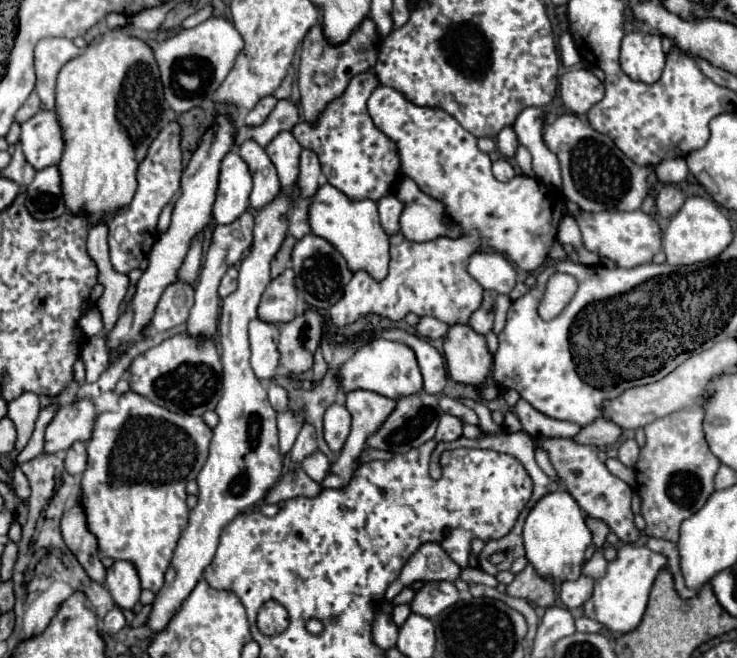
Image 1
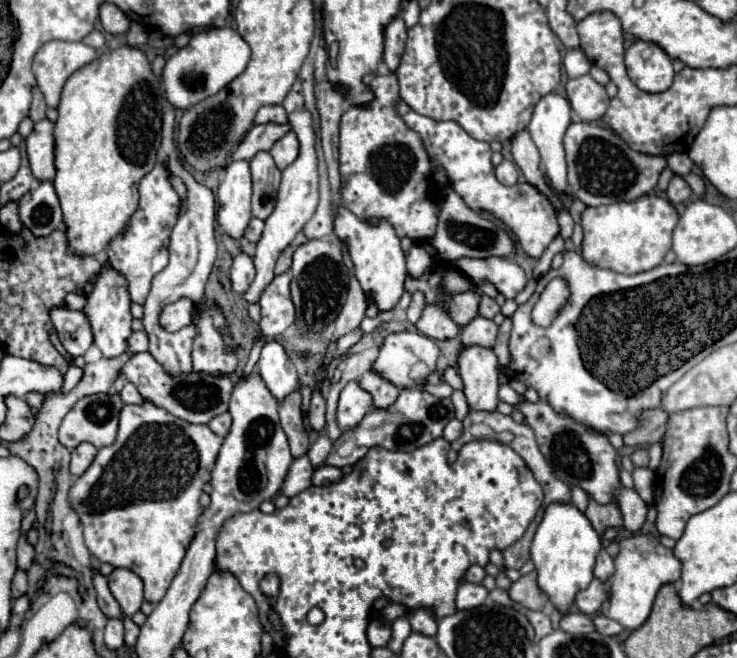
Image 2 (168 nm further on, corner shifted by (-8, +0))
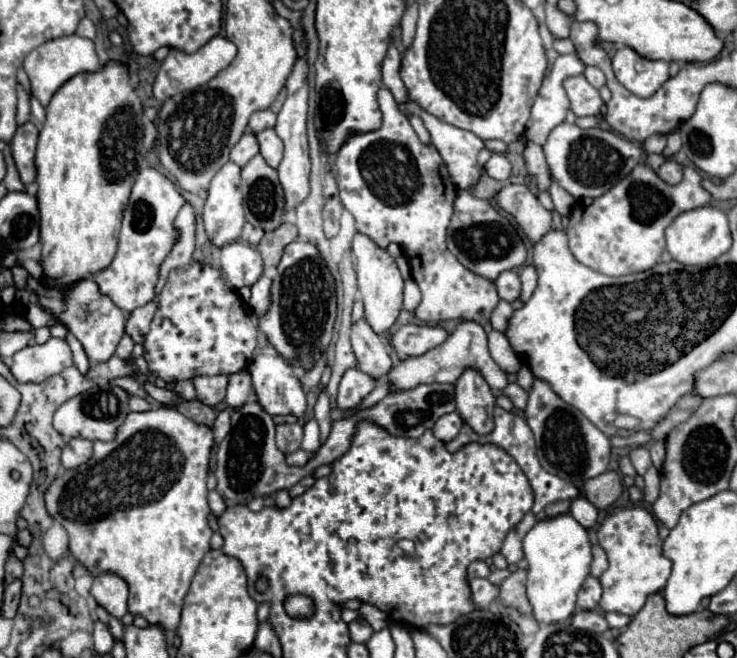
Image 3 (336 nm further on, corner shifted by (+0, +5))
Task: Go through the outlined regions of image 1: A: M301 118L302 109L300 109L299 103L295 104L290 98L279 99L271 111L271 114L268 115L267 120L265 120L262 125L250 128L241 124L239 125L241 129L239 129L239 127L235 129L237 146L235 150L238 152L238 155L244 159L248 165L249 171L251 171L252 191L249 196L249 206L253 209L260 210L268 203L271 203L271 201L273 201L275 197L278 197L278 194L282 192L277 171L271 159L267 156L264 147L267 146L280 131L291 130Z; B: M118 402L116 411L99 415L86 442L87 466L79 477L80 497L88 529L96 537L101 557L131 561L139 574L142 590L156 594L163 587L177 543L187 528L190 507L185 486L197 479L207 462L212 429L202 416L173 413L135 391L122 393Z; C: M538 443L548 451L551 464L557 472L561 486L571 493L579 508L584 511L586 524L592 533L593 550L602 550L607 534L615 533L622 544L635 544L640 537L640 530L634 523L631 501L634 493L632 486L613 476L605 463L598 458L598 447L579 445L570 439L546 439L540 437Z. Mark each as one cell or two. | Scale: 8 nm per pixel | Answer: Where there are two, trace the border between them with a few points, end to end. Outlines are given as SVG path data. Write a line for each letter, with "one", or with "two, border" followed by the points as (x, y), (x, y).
A: two, border (237, 147), (247, 138), (253, 138), (263, 148)
B: one
C: two, border (586, 516), (602, 520), (610, 531)

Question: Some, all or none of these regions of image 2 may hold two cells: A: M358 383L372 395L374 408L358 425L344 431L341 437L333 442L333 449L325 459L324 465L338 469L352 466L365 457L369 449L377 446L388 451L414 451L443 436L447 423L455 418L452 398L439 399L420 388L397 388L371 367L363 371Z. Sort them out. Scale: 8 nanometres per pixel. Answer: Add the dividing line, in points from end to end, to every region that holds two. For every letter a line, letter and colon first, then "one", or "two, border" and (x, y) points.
A: two, border (401, 389), (394, 401), (385, 408), (374, 408)

